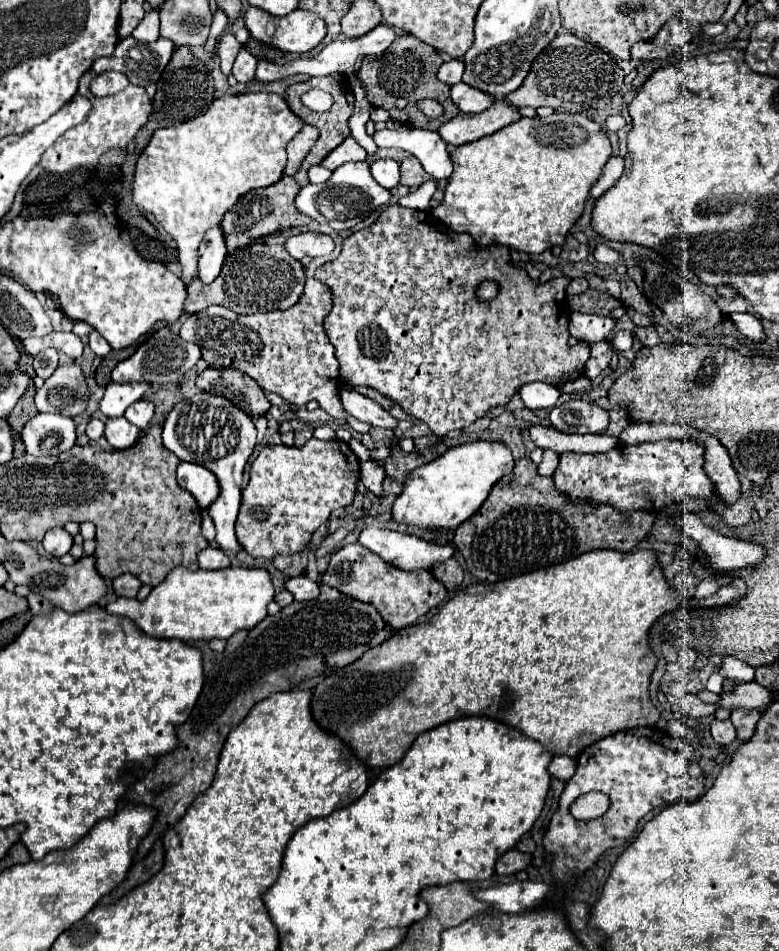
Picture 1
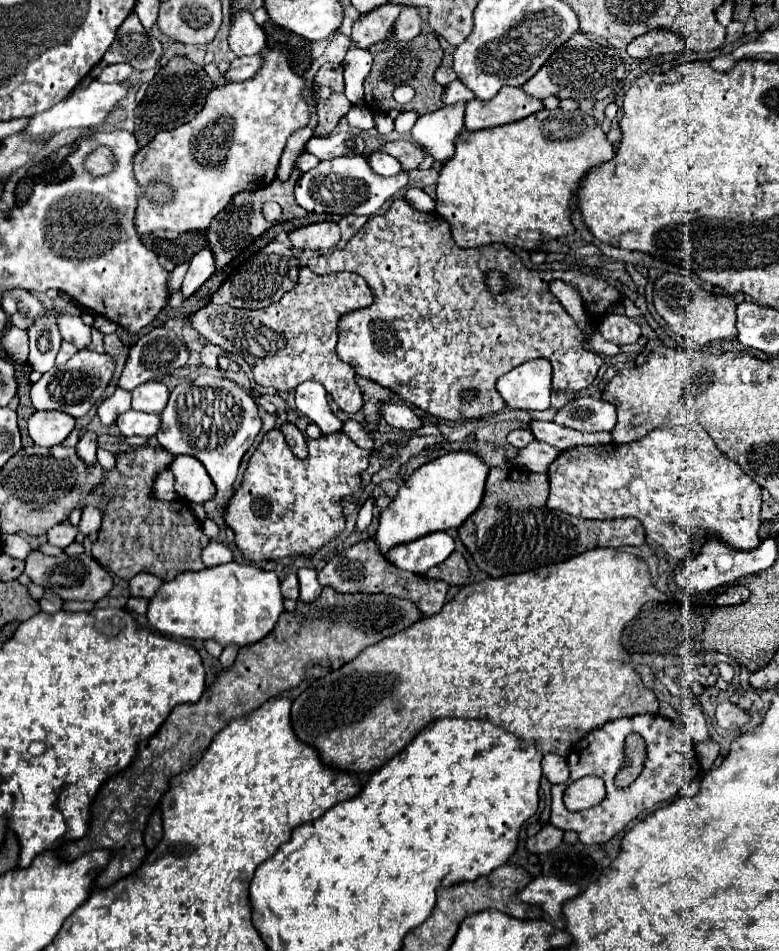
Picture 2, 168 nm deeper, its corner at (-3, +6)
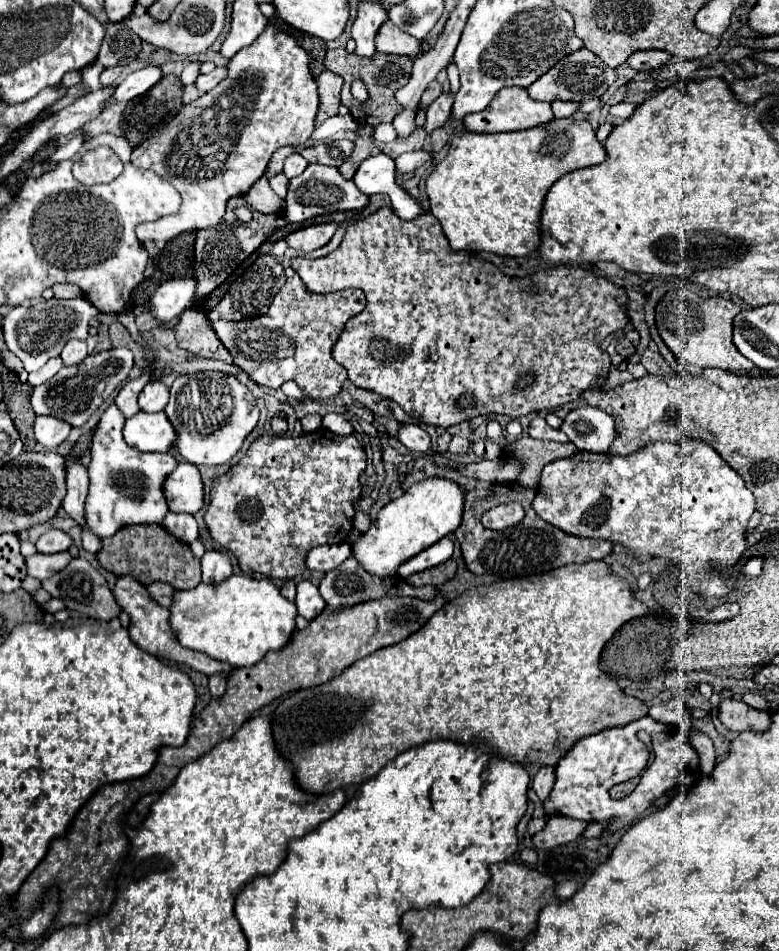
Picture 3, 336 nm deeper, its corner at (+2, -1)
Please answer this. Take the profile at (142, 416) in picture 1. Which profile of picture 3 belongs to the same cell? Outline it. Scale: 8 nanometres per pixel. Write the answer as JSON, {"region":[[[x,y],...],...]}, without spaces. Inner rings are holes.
{"region":[[[149,381],[143,391],[139,393],[139,405],[145,413],[157,413],[163,411],[169,401],[169,389],[163,381]]]}

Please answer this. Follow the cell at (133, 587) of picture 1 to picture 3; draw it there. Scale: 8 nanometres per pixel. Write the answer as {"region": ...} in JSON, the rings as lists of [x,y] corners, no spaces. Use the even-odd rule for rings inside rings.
{"region":[[[153,583],[147,589],[149,589],[151,597],[155,601],[159,601],[159,605],[163,605],[163,607],[171,607],[173,605],[173,595],[175,595],[177,589],[173,589],[169,583]]]}

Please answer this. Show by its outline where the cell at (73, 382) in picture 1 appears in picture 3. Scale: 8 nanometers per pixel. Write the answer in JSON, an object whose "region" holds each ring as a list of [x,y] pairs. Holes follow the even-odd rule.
{"region":[[[127,347],[109,349],[95,355],[87,355],[77,367],[63,367],[53,379],[35,387],[31,395],[31,405],[37,415],[53,415],[67,421],[73,427],[81,427],[101,403],[127,379],[133,367],[133,353]]]}

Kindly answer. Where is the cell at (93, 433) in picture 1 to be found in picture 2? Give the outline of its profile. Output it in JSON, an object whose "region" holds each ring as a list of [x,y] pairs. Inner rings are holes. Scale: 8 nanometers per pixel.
{"region":[[[86,432],[80,442],[76,444],[76,452],[82,460],[92,464],[96,460],[96,450],[98,450],[98,436],[94,432]]]}

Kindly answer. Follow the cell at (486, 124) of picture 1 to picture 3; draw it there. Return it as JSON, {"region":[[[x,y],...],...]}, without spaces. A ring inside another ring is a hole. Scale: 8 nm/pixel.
{"region":[[[505,87],[481,113],[465,115],[465,129],[475,133],[501,133],[531,129],[553,119],[549,103],[529,97],[527,89]]]}

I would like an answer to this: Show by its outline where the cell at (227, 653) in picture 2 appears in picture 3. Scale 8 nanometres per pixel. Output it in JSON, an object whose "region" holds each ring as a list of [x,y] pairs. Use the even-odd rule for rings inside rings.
{"region":[[[223,675],[209,677],[209,691],[211,691],[213,699],[221,699],[225,693],[225,687],[227,687],[227,679]]]}

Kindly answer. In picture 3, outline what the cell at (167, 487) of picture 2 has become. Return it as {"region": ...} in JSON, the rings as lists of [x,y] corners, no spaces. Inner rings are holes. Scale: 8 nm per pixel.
{"region":[[[111,405],[103,413],[93,435],[91,463],[87,465],[91,483],[85,503],[85,517],[87,529],[99,537],[111,537],[127,525],[161,525],[169,511],[163,497],[163,483],[167,475],[179,465],[171,453],[141,453],[131,449],[123,439],[123,425],[125,417],[115,405]]]}

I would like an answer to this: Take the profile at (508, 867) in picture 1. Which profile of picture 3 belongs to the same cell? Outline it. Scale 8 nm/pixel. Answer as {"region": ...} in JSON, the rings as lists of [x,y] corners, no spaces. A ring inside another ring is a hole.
{"region":[[[553,815],[549,817],[547,825],[533,835],[535,847],[541,849],[553,849],[557,845],[565,845],[569,841],[575,841],[589,823],[581,819],[569,819],[565,815]]]}

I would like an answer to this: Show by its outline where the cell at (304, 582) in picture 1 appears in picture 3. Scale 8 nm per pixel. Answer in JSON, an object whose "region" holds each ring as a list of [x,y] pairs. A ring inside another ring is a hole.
{"region":[[[301,581],[297,583],[297,597],[295,597],[295,605],[301,617],[305,617],[307,621],[315,619],[327,605],[323,601],[323,597],[319,595],[319,589],[309,583],[309,581]]]}

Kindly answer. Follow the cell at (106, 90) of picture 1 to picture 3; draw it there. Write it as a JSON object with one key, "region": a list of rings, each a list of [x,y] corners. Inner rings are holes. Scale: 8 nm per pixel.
{"region":[[[117,65],[117,67],[107,67],[107,69],[103,69],[103,73],[101,73],[101,85],[103,87],[107,87],[107,85],[115,85],[119,79],[121,79],[121,73],[123,73],[123,69]]]}

